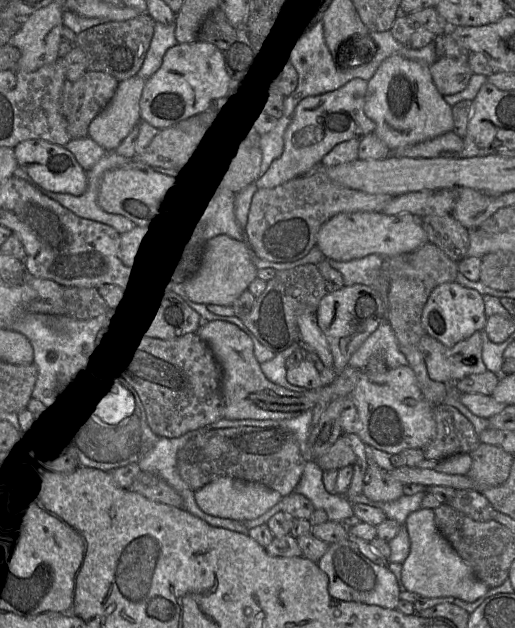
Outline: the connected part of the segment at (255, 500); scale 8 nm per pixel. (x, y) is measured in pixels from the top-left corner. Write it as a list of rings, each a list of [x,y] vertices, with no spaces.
[[[222,477],[194,491],[194,499],[199,509],[206,514],[236,521],[246,521],[264,514],[276,505],[282,496],[277,491],[259,483]]]

